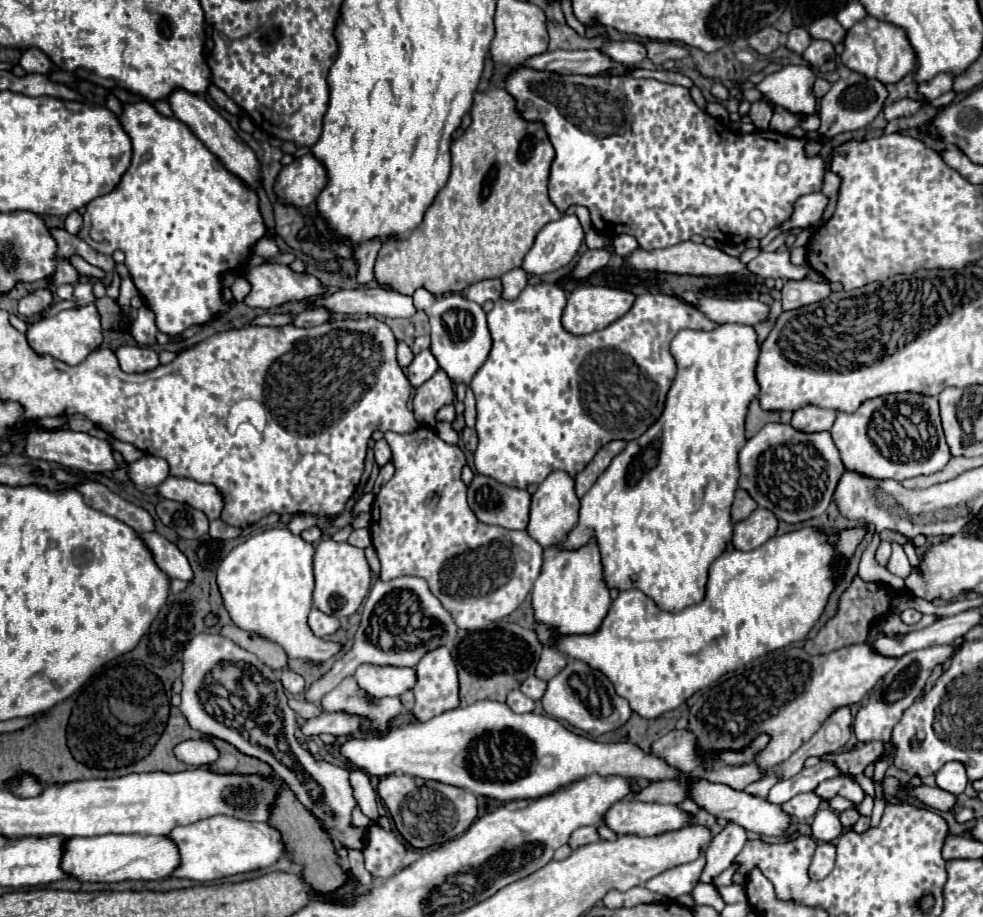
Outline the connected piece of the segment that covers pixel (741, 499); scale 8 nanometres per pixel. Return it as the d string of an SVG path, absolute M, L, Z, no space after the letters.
M739 488L735 492L735 502L733 502L733 510L731 510L731 520L733 522L741 522L743 518L751 516L757 510L757 502L747 494L747 490Z

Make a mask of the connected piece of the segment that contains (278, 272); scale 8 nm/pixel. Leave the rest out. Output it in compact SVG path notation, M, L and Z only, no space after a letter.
M261 264L245 274L251 284L251 292L245 296L245 304L253 308L273 308L283 302L301 302L321 296L325 290L315 276L297 274L289 266Z

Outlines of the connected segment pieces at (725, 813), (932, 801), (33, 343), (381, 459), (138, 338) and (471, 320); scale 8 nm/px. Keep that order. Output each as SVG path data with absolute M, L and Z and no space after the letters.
M695 782L695 786L691 786L689 798L695 800L699 808L713 814L715 818L725 818L725 820L735 822L735 824L743 826L745 830L753 830L757 834L781 836L781 834L785 834L785 830L789 826L789 816L781 810L781 806L771 804L765 798L747 794L745 790L731 790L731 786L719 786L717 782Z
M919 786L909 790L911 796L919 798L925 806L931 810L951 810L955 806L955 796L941 790L941 788L929 788L929 786Z
M77 282L75 284L75 296L77 296L75 302L79 304L77 310L61 310L55 316L41 318L27 328L27 342L37 354L51 356L59 362L75 366L75 364L81 364L103 342L99 314L93 306L95 298L93 298L91 288L93 288L91 282Z
M377 440L373 450L375 450L375 460L377 460L379 466L383 466L383 464L387 464L391 460L391 448L387 446L385 440Z
M149 306L137 310L137 316L127 326L129 336L141 346L157 346L159 328L155 326L155 314Z
M419 288L413 294L413 302L417 308L421 308L429 314L431 352L437 358L439 368L445 370L445 374L455 384L459 384L459 382L469 384L471 378L475 376L475 372L487 360L487 354L491 350L491 336L487 330L487 320L485 320L483 308L459 294L435 296L435 294L429 294L425 288Z

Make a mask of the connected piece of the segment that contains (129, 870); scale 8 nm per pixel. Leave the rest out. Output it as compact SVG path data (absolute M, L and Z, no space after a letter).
M105 834L95 838L69 838L61 868L81 882L121 882L121 880L167 880L179 864L177 846L163 836Z

